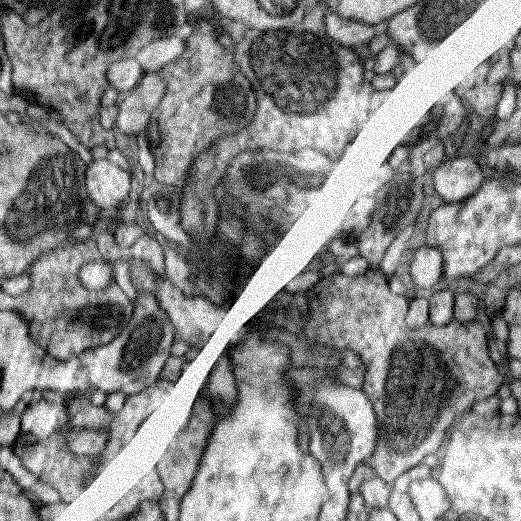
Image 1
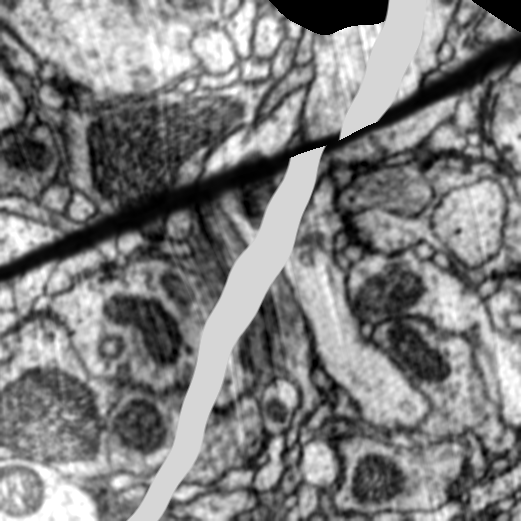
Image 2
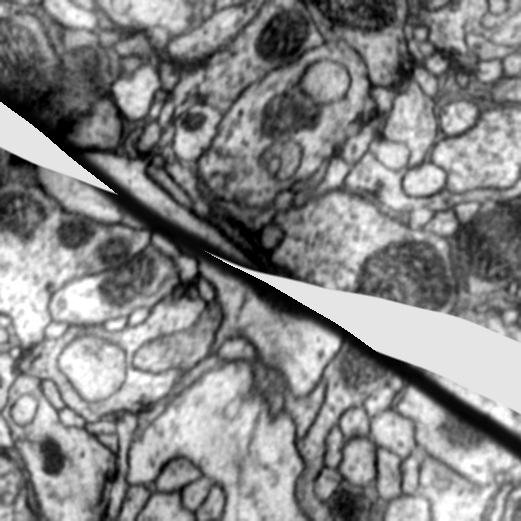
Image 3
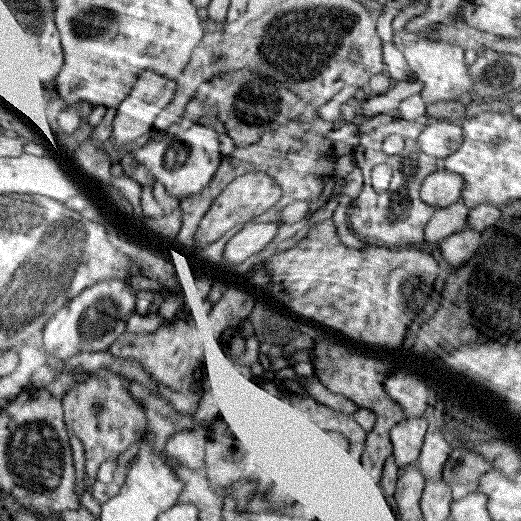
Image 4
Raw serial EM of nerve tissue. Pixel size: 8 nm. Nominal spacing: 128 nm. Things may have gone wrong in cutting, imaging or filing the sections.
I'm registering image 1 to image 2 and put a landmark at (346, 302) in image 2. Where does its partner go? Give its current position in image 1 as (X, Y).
(163, 321)

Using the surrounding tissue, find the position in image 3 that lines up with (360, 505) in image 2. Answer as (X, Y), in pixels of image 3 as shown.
(76, 80)

